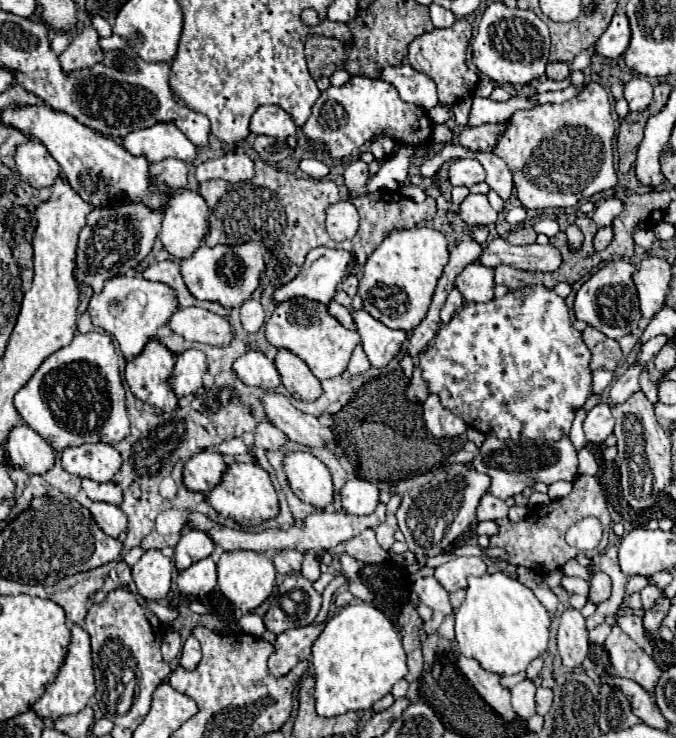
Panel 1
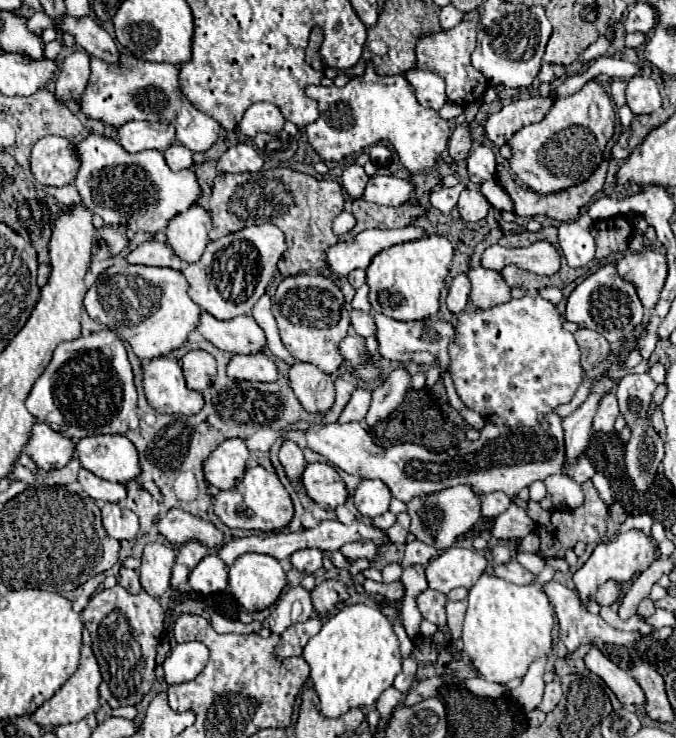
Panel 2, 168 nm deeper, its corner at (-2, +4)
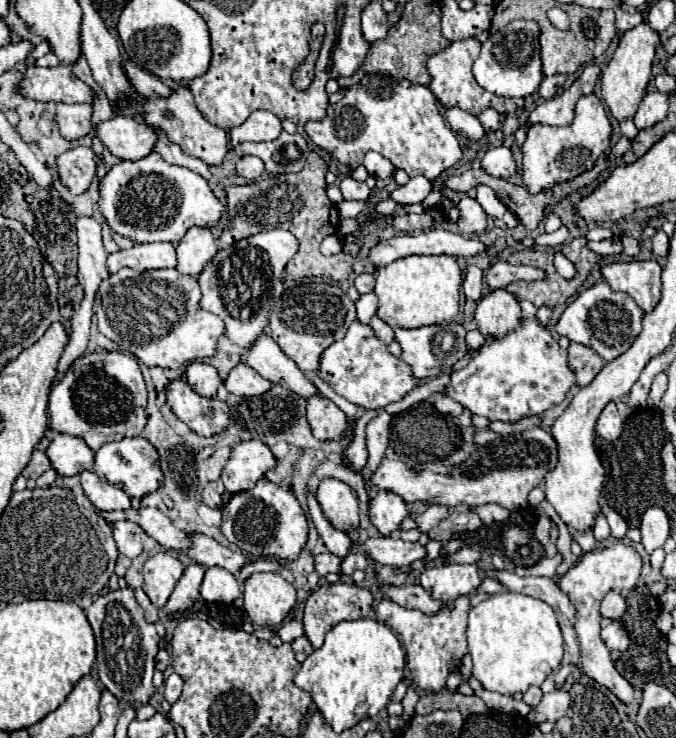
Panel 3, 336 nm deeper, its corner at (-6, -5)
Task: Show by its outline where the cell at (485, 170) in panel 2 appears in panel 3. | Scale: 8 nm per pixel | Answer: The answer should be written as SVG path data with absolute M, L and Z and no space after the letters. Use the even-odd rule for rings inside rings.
M506 147L488 149L486 155L480 159L480 165L492 177L508 179L516 171L516 165L514 165L514 159L512 159L512 151L506 149Z

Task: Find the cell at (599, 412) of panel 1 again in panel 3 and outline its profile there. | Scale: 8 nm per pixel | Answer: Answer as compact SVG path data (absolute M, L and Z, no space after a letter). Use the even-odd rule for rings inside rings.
M614 401L604 407L604 411L602 411L602 415L600 415L598 423L596 423L596 433L606 441L614 441L614 439L620 437L620 433L622 433L622 417L620 417Z

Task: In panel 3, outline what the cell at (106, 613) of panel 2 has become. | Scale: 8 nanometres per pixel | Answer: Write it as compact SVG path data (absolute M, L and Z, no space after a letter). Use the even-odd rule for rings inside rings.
M130 587L100 595L90 605L86 615L96 635L96 651L98 651L96 667L100 683L122 703L146 705L148 699L156 693L156 687L152 685L152 673L158 643L166 635L164 625L160 621L148 623L144 619L144 611L136 603Z

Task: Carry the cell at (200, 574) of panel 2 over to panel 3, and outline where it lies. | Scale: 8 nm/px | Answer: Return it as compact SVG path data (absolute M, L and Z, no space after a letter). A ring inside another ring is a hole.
M208 567L204 581L202 581L200 595L208 603L216 603L216 601L232 603L242 595L242 591L240 591L240 585L234 579L234 575L230 575L230 571L226 571L222 567Z

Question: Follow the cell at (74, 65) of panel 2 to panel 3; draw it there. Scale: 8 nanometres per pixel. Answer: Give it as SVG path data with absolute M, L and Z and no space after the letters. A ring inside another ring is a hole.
M56 103L56 123L60 127L62 137L70 141L90 135L90 117L90 103Z

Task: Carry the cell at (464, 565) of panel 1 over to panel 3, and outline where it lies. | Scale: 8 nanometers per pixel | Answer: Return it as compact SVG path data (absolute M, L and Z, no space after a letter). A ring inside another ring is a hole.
M432 565L420 575L420 585L438 601L446 603L474 593L482 585L478 565Z

